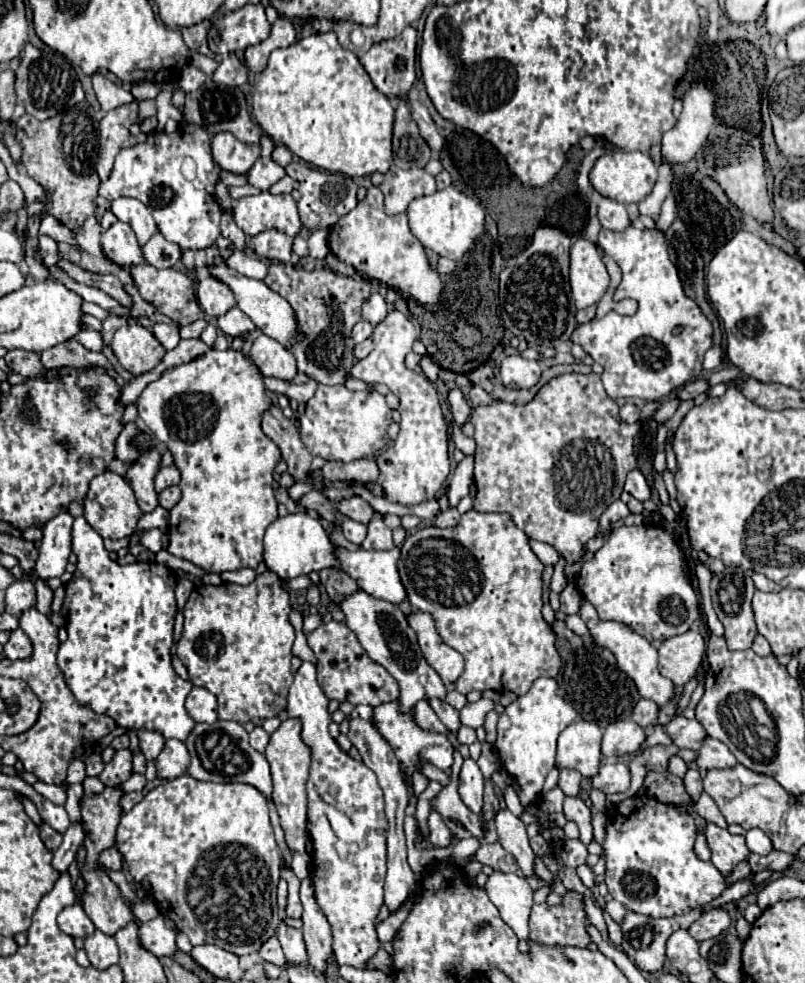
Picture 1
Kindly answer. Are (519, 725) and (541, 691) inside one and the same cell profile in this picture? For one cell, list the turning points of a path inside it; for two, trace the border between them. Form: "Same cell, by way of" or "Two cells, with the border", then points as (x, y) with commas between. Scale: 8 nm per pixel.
Same cell, by way of (540, 713)

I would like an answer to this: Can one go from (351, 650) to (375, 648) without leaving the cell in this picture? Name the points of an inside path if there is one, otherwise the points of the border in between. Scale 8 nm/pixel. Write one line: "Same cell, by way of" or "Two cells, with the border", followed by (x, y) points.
Two cells, with the border (344, 622), (356, 634), (370, 660), (373, 660), (376, 664), (381, 664), (394, 677), (394, 680), (398, 682), (398, 701)

